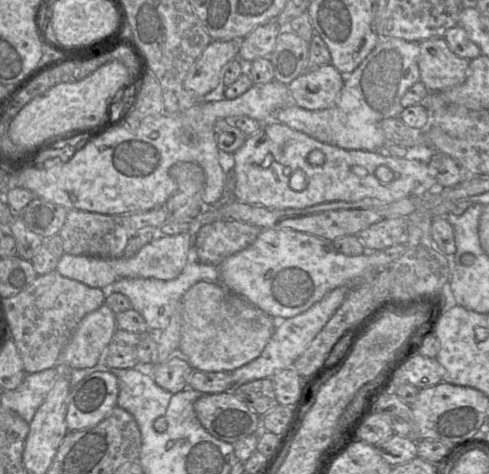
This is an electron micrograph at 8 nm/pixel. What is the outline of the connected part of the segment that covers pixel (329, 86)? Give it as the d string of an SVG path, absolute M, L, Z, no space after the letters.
M331 63L303 73L289 85L291 102L306 110L324 110L338 99L345 76Z

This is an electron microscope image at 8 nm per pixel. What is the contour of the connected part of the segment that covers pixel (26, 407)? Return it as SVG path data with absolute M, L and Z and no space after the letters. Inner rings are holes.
M54 367L27 373L16 389L3 391L1 408L15 411L30 424L56 379L57 371Z

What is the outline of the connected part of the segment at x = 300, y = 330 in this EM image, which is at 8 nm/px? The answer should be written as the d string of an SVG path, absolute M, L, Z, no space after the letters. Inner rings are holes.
M345 285L335 288L326 294L320 301L312 305L307 311L292 318L278 321L270 340L260 356L230 372L233 379L233 387L254 380L271 378L277 372L287 368L293 368L295 360L308 348L313 339L340 307L348 292L348 286Z

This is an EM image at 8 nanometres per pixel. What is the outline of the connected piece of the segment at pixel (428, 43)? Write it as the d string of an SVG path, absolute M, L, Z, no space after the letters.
M444 37L419 42L420 81L432 92L441 92L464 83L470 60L460 58L449 48Z

